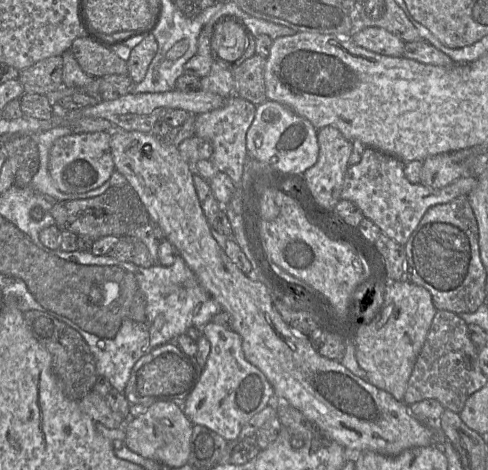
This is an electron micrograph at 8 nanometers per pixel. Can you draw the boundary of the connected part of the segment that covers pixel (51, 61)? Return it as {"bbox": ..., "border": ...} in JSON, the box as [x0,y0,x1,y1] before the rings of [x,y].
{"bbox":[18,56,63,95],"border":[[[53,56],[20,70],[18,81],[24,93],[47,95],[63,86],[62,73],[62,56]]]}

